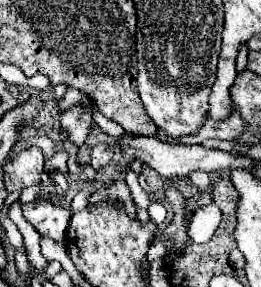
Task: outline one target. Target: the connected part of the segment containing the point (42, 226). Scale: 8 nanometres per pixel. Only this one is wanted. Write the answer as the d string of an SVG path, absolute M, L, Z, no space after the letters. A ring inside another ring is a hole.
M34 201L22 205L24 217L36 227L36 231L54 241L66 239L66 229L70 225L70 211L54 205L52 201Z

